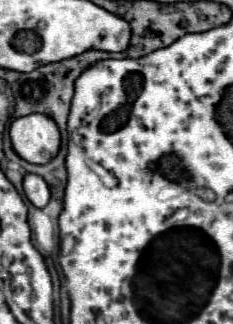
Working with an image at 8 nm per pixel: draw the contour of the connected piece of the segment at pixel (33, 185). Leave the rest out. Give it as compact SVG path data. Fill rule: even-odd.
M26 174L24 194L36 208L44 208L50 202L50 188L44 182L44 178L38 174Z

